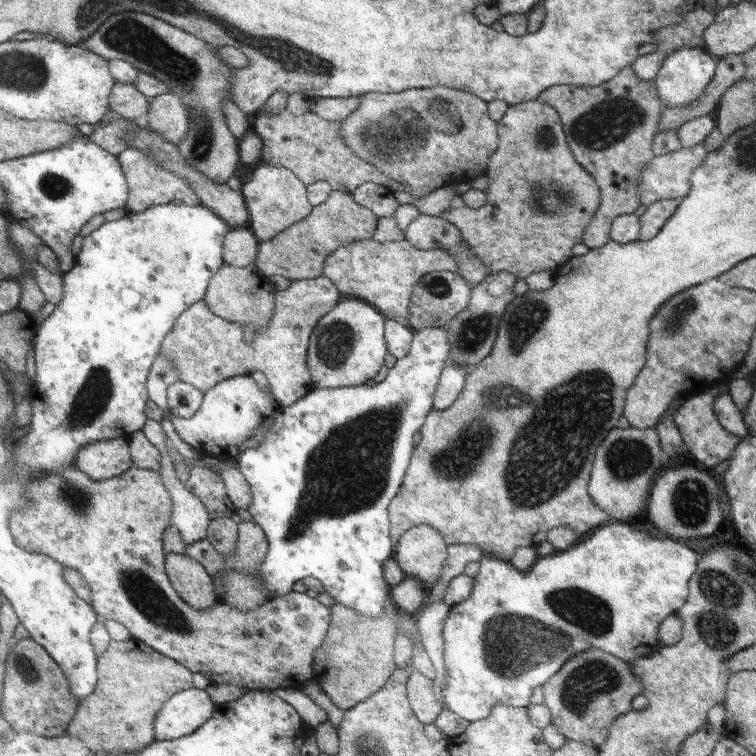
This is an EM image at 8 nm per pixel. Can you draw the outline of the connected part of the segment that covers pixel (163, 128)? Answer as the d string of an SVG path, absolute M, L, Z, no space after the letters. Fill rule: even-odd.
M164 93L149 99L149 109L144 124L147 128L177 145L188 132L189 112L179 96Z

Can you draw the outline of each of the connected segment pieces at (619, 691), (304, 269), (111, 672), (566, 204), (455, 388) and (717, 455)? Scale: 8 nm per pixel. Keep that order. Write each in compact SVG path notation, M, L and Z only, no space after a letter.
M592 647L567 660L549 682L543 684L543 704L551 712L552 726L567 741L598 748L606 742L615 720L632 711L632 700L643 692L644 685L632 672L631 665Z
M332 190L328 200L313 207L312 212L277 234L272 240L259 243L256 270L265 278L280 275L290 282L315 279L323 274L323 262L331 252L354 241L372 239L379 218L365 206L359 205L352 194Z
M131 637L125 641L110 640L106 652L97 657L97 685L91 695L85 696L77 708L66 734L77 736L90 751L104 751L109 755L133 753L155 740L154 719L162 705L174 694L192 689L192 676L183 664L160 654L147 644Z
M538 99L525 103L518 103L509 106L502 120L497 124L498 144L496 152L488 159L487 170L485 174L488 177L488 200L485 205L479 209L471 209L465 204L455 204L450 209L441 214L440 217L451 222L460 231L461 238L468 244L468 248L489 268L490 274L499 272L509 272L516 276L517 279L526 280L531 274L542 271L554 272L558 267L563 267L568 259L572 257L572 248L579 242L583 242L583 234L586 227L592 222L596 211L601 203L601 192L596 181L576 162L574 155L569 149L567 138L561 123L560 115L550 105L543 103Z
M453 364L447 366L440 375L433 400L433 408L444 410L454 404L465 385L465 378L469 369L464 365Z
M726 383L711 385L705 391L689 395L669 413L670 418L678 427L685 452L697 466L706 468L707 470L714 468L720 462L724 462L724 460L729 460L732 451L742 442L740 437L728 432L718 422L713 411L715 396L718 393L726 392L728 392L728 384Z

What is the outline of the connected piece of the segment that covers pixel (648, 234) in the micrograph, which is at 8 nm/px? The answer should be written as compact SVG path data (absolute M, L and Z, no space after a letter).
M664 199L649 204L644 214L639 216L641 229L640 241L652 240L664 226L664 223L676 212L683 199Z

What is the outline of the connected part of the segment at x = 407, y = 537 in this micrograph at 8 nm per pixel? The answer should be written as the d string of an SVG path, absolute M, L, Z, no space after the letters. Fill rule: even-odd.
M429 524L416 525L402 534L393 549L406 578L419 580L430 592L441 579L448 556L443 536Z

